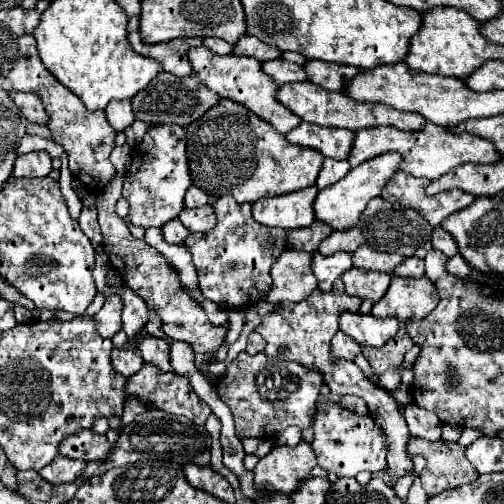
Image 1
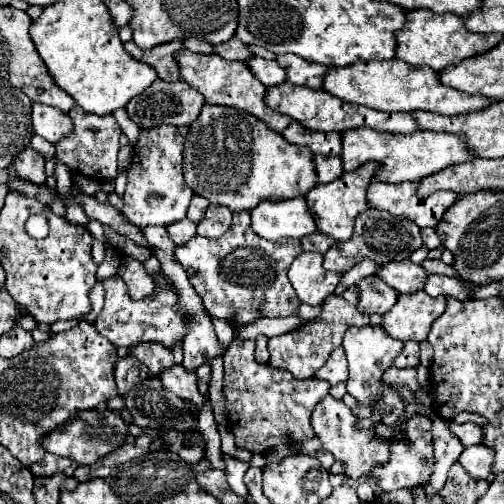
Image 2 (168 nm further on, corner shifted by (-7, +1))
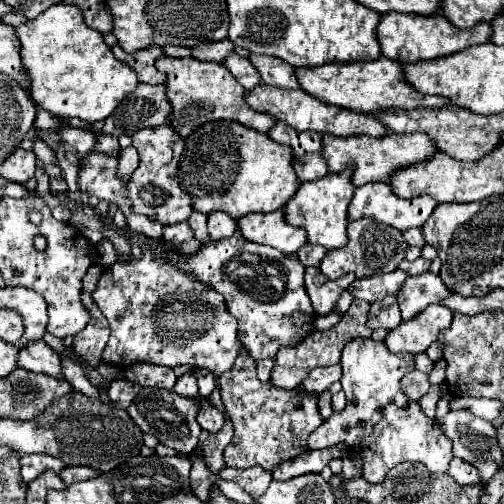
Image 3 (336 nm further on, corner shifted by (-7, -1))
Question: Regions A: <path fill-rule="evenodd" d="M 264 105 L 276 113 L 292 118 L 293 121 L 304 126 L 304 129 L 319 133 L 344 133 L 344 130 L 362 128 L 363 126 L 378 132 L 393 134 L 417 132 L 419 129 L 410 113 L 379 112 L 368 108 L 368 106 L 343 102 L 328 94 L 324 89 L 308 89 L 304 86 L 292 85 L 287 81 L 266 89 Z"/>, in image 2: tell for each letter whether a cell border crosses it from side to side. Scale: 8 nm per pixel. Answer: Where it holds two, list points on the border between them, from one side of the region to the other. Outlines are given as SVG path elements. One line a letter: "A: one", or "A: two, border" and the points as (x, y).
A: one

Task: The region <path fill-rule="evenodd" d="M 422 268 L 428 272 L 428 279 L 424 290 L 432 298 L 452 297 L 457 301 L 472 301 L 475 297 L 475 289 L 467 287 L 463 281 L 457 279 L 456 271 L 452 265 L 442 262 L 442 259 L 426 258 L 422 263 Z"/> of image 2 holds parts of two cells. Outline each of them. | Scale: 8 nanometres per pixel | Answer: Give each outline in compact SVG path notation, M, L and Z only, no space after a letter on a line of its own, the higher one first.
M426 258L422 263L422 268L425 272L428 272L428 275L444 275L448 277L457 277L456 271L454 271L452 265L447 265L442 262L442 259Z
M428 275L426 285L423 288L428 296L432 298L452 297L457 298L457 301L472 301L475 297L475 289L471 286L467 287L463 281L457 277L448 277L444 275Z

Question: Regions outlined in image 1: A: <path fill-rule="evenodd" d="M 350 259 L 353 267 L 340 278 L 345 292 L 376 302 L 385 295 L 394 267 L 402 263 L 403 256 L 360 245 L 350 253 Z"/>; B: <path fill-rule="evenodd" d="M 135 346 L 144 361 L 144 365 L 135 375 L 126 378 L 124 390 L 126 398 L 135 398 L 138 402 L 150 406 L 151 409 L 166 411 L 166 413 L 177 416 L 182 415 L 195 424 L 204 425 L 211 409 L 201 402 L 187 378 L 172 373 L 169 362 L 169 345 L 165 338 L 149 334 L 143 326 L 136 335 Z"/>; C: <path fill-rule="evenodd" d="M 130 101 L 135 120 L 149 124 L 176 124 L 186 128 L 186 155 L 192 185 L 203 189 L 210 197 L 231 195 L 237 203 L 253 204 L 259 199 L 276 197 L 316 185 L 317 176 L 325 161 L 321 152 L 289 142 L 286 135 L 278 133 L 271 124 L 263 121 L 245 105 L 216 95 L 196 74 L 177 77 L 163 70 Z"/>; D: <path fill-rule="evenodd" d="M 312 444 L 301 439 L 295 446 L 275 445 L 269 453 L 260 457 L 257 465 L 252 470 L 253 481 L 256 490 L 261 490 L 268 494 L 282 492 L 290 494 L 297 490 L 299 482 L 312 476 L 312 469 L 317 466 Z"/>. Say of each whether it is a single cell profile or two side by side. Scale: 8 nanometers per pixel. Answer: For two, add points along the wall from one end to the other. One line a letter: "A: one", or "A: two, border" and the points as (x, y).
A: two, border (353, 267), (358, 266), (366, 269), (382, 270), (390, 275)
B: two, border (144, 363), (150, 362), (163, 370), (171, 372)
C: two, border (222, 98), (217, 104), (185, 127)
D: one

